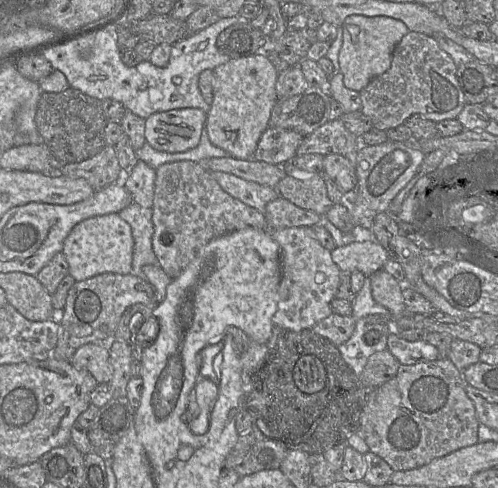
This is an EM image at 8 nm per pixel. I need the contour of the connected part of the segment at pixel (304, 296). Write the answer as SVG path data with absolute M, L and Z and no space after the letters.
M310 227L269 229L280 249L281 279L279 301L273 316L275 327L300 331L312 329L315 324L332 314L330 303L340 284L340 269L313 235Z

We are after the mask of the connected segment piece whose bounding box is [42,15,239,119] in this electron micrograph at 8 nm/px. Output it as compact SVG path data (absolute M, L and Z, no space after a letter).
M238 15L232 16L232 17L220 18L217 22L209 25L208 27L206 27L206 28L204 28L204 29L202 29L194 34L191 34L188 37L186 37L180 41L177 41L176 43L174 43L172 45L170 59L169 59L167 66L165 66L165 67L157 67L157 66L153 65L150 61L141 61L135 67L128 67L123 63L123 61L121 60L121 52L120 52L120 50L118 48L118 44L117 44L117 25L119 25L119 23L120 23L119 20L116 21L115 25L108 26L105 29L102 29L102 30L99 30L97 32L88 34L84 37L72 40L68 43L51 47L51 48L45 50L42 55L52 65L53 69L59 70L65 75L65 77L67 78L67 81L69 83L69 86L71 86L72 88L80 90L81 92L87 94L88 96L91 96L91 97L96 98L96 99L101 100L101 101L105 100L105 99L116 100L116 101L120 102L126 110L131 111L132 113L136 114L137 116L139 116L143 119L148 118L150 115L152 115L156 112L164 112L164 111L168 111L168 110L183 109L183 108L199 108L199 109L203 110L204 112L208 113L210 105L208 105L205 102L205 100L203 99L201 92L199 90L199 87L198 87L199 75L202 71L207 70L207 69L213 71L217 66L222 65L222 64L226 63L227 61L229 61L229 59L231 59L228 55L226 55L225 53L223 53L221 50L218 49L218 47L216 45L216 41L217 41L217 37L224 29L235 24L238 21L239 21Z

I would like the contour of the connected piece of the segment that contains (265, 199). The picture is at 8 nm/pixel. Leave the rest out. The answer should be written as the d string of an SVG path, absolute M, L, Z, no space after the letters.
M212 171L211 174L224 191L264 214L266 205L279 197L279 193L274 187L247 181L221 171Z

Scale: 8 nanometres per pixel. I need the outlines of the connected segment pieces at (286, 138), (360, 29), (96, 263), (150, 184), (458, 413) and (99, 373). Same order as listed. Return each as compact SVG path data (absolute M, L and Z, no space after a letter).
M269 126L261 135L253 158L282 165L296 155L304 136L298 132Z
M350 15L341 27L343 43L339 51L340 72L343 75L344 85L358 92L373 78L390 68L396 45L409 32L402 21L387 16Z
M118 213L95 216L79 222L66 237L62 254L69 265L69 275L76 281L103 273L132 272L134 239L131 226Z
M138 160L135 167L126 176L124 187L131 194L134 203L151 208L154 200L155 179L156 169Z
M450 359L401 365L391 380L368 391L357 434L365 440L369 450L384 459L393 471L418 468L436 458L478 443L480 422L475 406L465 391L467 382L462 372Z
M87 343L79 347L71 359L78 370L88 371L99 383L108 383L112 379L110 351L99 343Z

